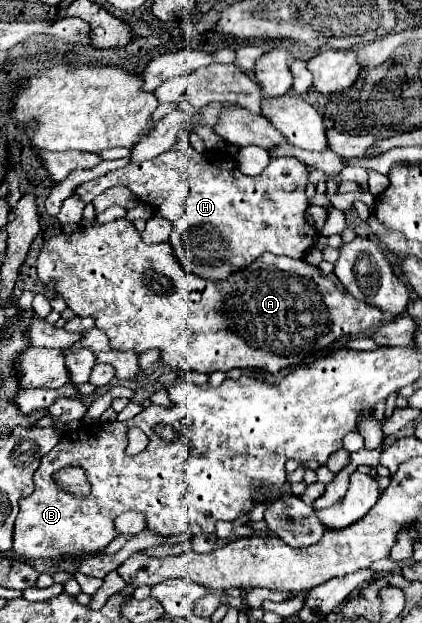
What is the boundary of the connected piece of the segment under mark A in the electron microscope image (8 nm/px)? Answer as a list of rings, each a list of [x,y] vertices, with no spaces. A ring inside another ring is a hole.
[[[127,219],[91,225],[71,235],[51,237],[41,249],[37,275],[41,283],[49,279],[55,281],[57,297],[65,299],[75,315],[93,317],[95,327],[107,333],[113,349],[135,353],[157,349],[165,365],[207,375],[213,371],[229,371],[233,367],[251,367],[275,375],[285,367],[299,367],[321,357],[323,351],[343,337],[375,333],[385,317],[381,309],[351,297],[337,283],[333,273],[325,275],[305,259],[263,253],[257,261],[225,281],[193,277],[177,265],[177,257],[173,257],[169,243],[143,243],[139,231]]]

